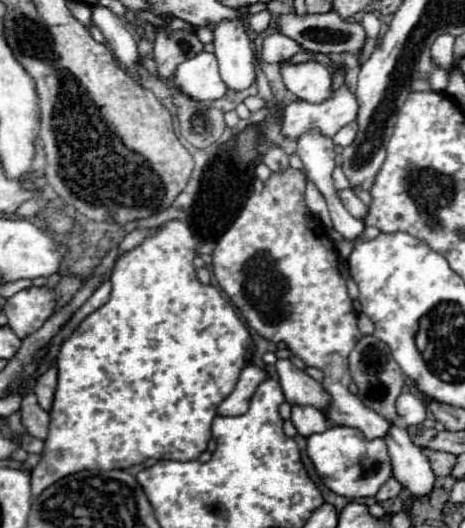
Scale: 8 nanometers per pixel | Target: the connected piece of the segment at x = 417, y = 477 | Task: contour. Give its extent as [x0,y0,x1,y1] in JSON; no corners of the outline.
[384,423,436,499]

